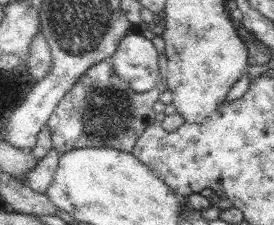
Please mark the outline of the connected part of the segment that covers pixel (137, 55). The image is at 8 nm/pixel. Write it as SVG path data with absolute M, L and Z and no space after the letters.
M138 33L124 37L119 42L119 49L108 60L115 73L128 83L132 91L142 94L156 88L162 68L159 64L161 59L151 40L146 40Z

